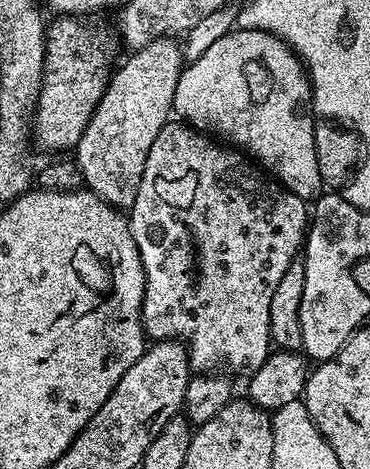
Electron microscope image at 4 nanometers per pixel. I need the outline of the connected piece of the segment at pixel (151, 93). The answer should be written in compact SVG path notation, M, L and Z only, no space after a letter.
M173 36L156 38L130 55L122 66L120 63L112 71L103 100L99 100L85 134L75 147L82 183L95 196L118 208L135 204L147 152L151 152L155 136L159 136L165 123L170 121L175 88L183 69L183 46Z

